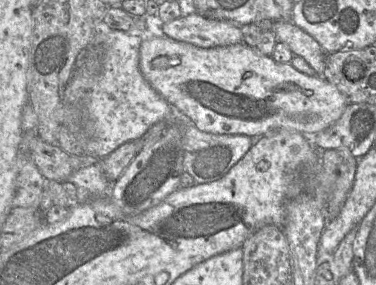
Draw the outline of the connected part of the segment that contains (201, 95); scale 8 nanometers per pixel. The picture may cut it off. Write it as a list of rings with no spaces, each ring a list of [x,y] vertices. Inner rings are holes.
[[[145,36],[139,68],[171,106],[207,133],[247,135],[254,141],[278,130],[314,136],[334,124],[349,104],[323,76],[304,74],[290,63],[277,62],[243,42],[200,48],[167,36]]]

